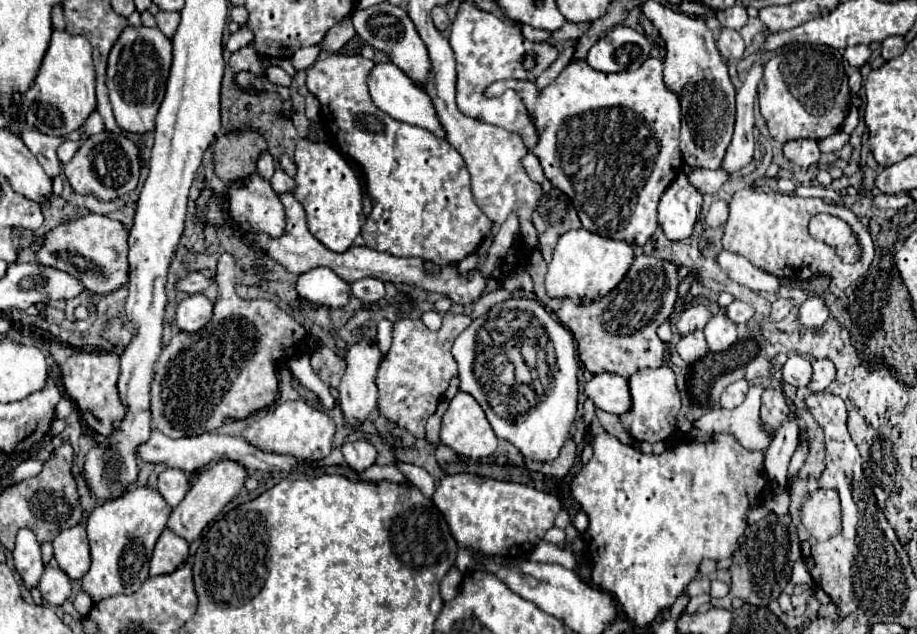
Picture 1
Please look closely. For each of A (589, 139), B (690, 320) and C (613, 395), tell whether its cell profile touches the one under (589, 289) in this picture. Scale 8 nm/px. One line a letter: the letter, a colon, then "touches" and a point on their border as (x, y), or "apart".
A: touches (608, 237)
B: apart
C: apart

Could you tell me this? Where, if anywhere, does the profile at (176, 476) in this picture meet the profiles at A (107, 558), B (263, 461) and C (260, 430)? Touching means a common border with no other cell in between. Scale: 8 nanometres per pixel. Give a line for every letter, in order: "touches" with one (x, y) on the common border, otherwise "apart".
A: touches (164, 499)
B: touches (179, 468)
C: apart

